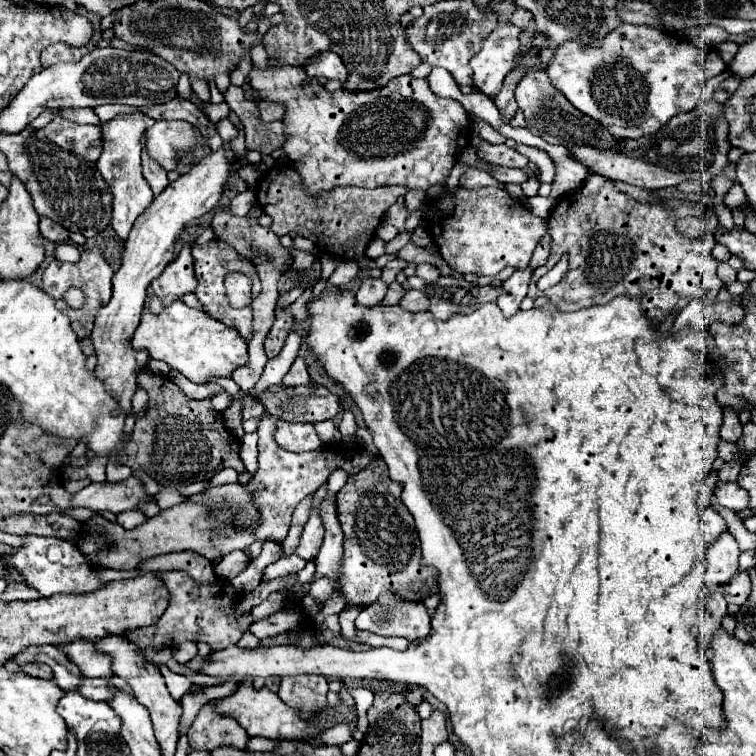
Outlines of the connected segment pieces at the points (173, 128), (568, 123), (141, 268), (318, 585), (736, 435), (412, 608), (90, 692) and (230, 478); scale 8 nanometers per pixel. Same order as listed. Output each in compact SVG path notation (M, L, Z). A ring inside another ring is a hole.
M156 121L148 129L148 153L166 171L176 167L176 155L188 153L196 147L194 127L186 121Z
M522 45L516 59L514 67L526 67L526 73L516 85L516 103L522 109L526 117L526 127L534 133L540 135L544 141L552 145L564 145L564 147L574 147L574 145L592 145L598 149L612 149L614 147L614 137L606 131L606 127L600 127L592 117L582 115L560 91L552 85L548 73L544 67L540 67L540 53L536 47Z
M224 143L218 151L198 161L186 175L170 183L154 199L152 207L142 215L142 219L136 221L136 227L132 229L132 235L126 241L122 267L112 279L112 299L98 311L90 335L98 359L94 377L102 381L106 391L116 399L118 415L132 413L132 395L136 391L136 377L140 369L148 363L148 353L132 349L130 340L140 323L146 289L154 281L154 277L158 277L164 271L164 267L172 261L176 239L182 235L186 225L190 225L194 219L214 209L216 203L220 201L224 193L224 183L230 175L230 161L226 159L224 153L226 149L230 149L230 143Z
M318 579L318 581L314 581L312 587L310 587L310 595L316 597L318 601L322 601L322 603L330 597L330 593L333 591L334 587L332 587L332 583L330 583L328 579Z
M724 407L724 421L722 421L722 429L720 429L720 437L730 441L730 443L736 443L740 437L742 437L742 423L736 415L734 409L726 409Z
M388 593L380 595L376 603L362 607L358 615L358 629L382 637L406 637L410 641L420 641L430 631L430 615L422 601L406 601Z
M88 677L82 679L80 695L84 695L86 699L92 699L92 701L108 701L114 697L114 693L110 691L110 687L104 679L88 679Z
M224 469L224 471L220 471L216 477L212 477L212 479L210 479L210 483L206 485L206 489L208 489L208 487L226 485L226 483L234 483L236 479L238 479L238 473L236 473L234 469Z

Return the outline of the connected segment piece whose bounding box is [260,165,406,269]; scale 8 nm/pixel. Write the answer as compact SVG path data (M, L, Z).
M290 165L274 167L268 175L264 175L260 183L260 187L264 187L264 191L260 193L260 207L272 217L272 231L278 237L290 233L306 237L336 259L358 261L360 269L368 267L366 247L376 235L384 213L396 203L398 197L406 195L406 189L402 187L336 187L324 197L308 197L302 189L300 175Z

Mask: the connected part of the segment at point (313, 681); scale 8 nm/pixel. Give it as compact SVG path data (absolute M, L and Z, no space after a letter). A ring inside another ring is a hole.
M296 675L284 677L278 697L290 707L298 709L300 719L312 719L312 715L324 711L328 695L328 679L320 675Z

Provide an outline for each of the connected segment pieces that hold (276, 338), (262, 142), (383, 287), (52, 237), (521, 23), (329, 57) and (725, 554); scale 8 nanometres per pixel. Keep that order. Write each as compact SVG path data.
M276 321L276 325L272 327L272 331L268 333L268 339L266 339L266 343L264 343L264 349L266 349L266 355L272 359L272 357L276 357L280 351L282 351L282 347L284 347L284 331L280 329L280 321Z
M228 87L224 93L224 101L228 103L230 111L234 111L244 125L246 133L246 149L258 151L258 153L270 153L276 149L282 149L284 145L284 125L280 121L264 123L258 117L256 105L244 97L244 91L240 87Z
M370 277L370 279L366 279L366 281L362 283L362 287L358 289L356 299L358 299L358 303L364 305L364 307L374 307L376 303L380 303L380 301L384 299L386 291L388 291L388 283L384 283L382 279L372 279L372 277Z
M40 219L40 233L44 235L44 239L48 239L52 243L66 243L66 241L70 241L70 231L64 229L62 225L58 225L52 219Z
M516 9L516 13L510 17L510 21L520 27L520 29L532 29L534 27L534 19L532 19L532 13L530 11L524 11L524 9Z
M320 53L308 61L304 71L310 77L324 77L324 79L338 79L344 81L348 77L344 63L334 53Z
M724 531L720 539L706 551L706 591L714 593L738 573L738 541Z

